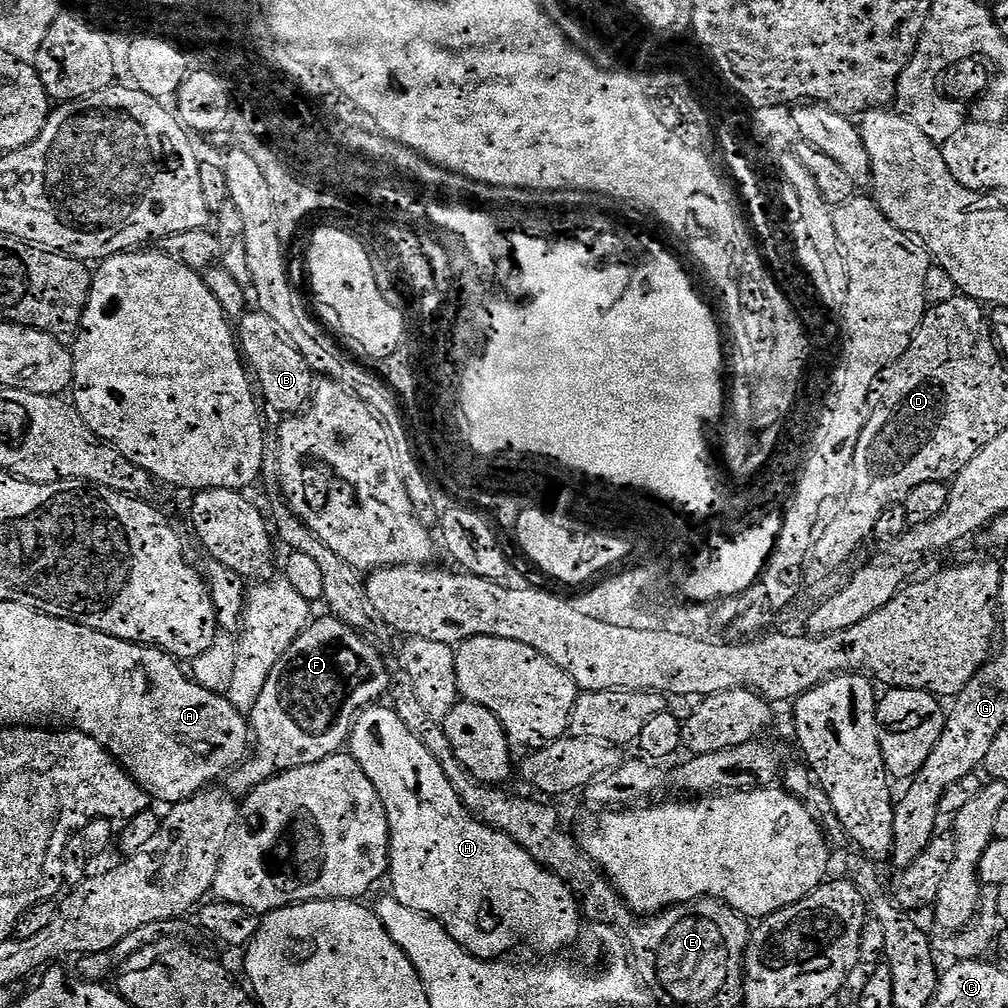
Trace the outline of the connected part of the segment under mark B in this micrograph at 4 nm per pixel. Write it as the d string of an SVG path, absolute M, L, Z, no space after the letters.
M259 310L245 312L238 321L238 344L258 385L263 403L265 400L274 411L284 412L280 414L299 414L308 407L314 391L312 368L306 358L298 354L298 346L294 346L294 342L286 338L282 326L278 326L278 322L270 318L270 314Z

